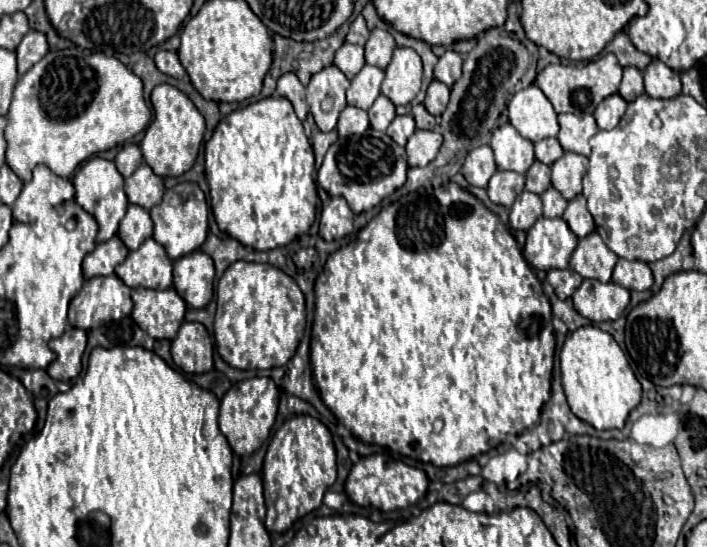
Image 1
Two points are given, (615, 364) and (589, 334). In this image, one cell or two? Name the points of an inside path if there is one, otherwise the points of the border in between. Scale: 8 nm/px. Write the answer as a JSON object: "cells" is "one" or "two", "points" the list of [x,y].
{"cells":"one","points":[[602,349]]}

